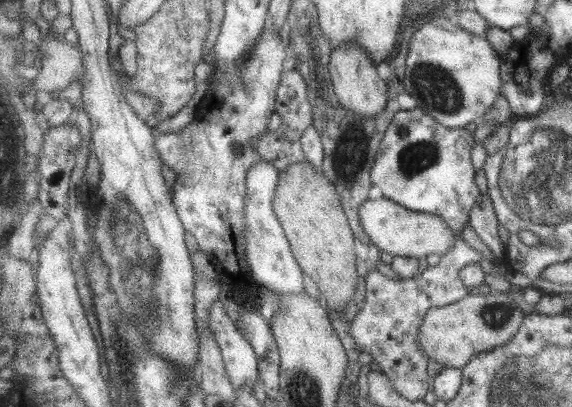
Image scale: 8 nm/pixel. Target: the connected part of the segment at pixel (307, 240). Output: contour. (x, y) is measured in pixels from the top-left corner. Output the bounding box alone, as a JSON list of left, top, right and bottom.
[274,161,358,311]

